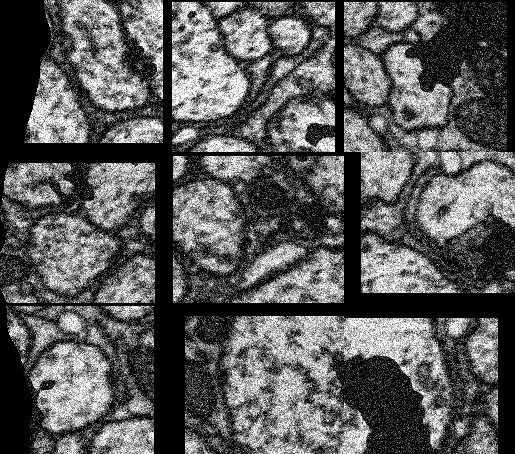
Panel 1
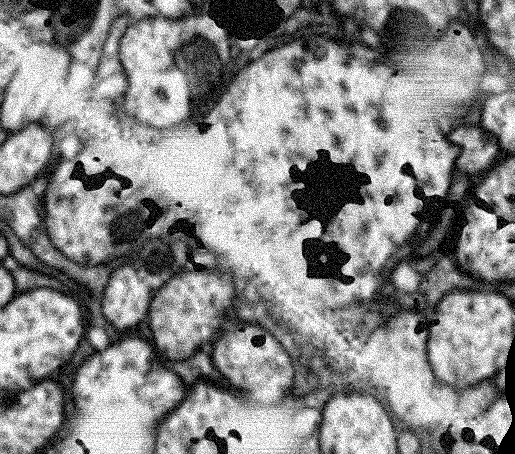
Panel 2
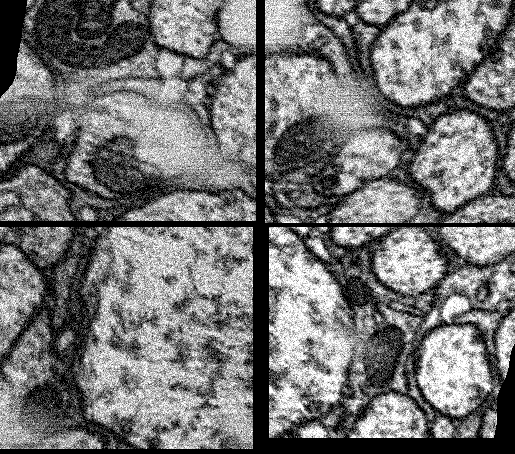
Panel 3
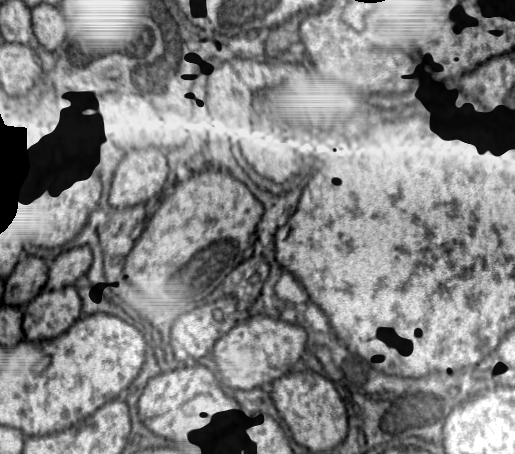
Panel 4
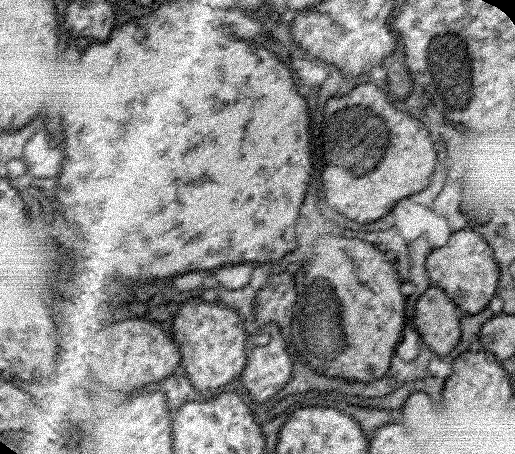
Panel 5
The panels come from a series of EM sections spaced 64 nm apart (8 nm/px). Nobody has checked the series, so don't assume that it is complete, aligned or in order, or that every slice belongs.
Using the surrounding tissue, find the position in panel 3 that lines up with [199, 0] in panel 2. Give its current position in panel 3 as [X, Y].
[50, 152]

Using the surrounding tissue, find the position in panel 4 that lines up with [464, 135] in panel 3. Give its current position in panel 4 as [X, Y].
[162, 402]

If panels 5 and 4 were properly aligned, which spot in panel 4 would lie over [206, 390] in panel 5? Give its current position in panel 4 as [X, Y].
[228, 384]

